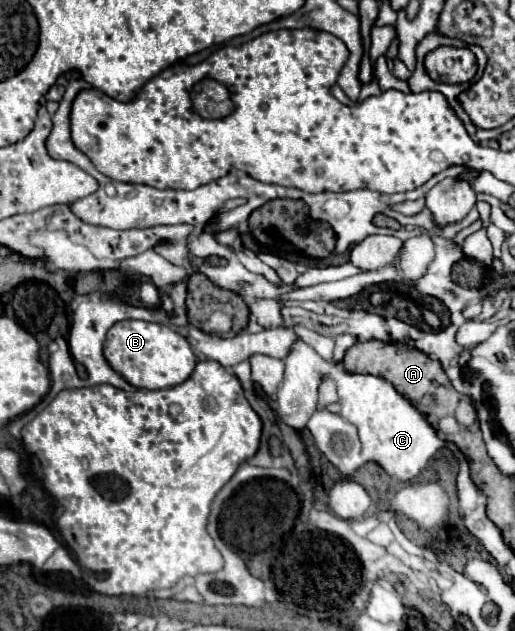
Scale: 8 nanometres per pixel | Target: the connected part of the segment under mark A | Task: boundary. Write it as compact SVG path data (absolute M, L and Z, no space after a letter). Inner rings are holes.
M366 341L356 343L350 347L344 355L344 367L348 373L372 373L378 377L384 377L388 383L396 387L416 409L420 409L430 425L438 425L438 421L446 415L454 415L454 409L458 405L458 393L450 385L450 379L446 377L442 365L428 355L402 345L402 343L382 343L382 341ZM432 395L438 395L438 403L432 403Z

